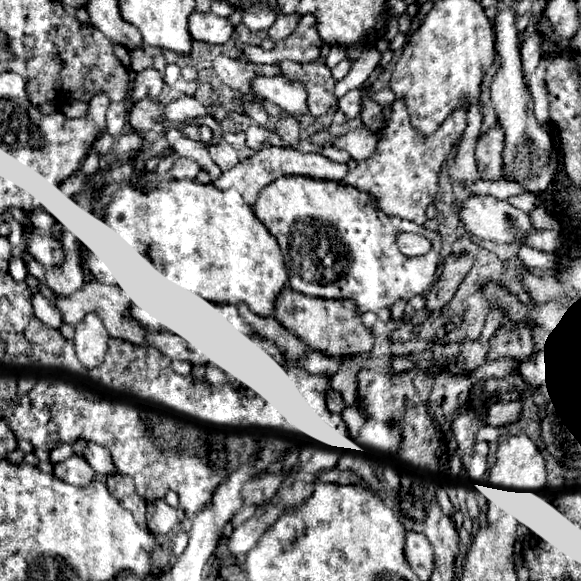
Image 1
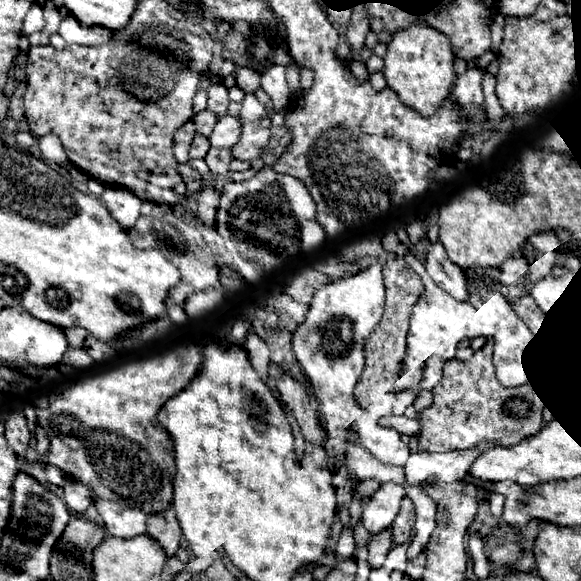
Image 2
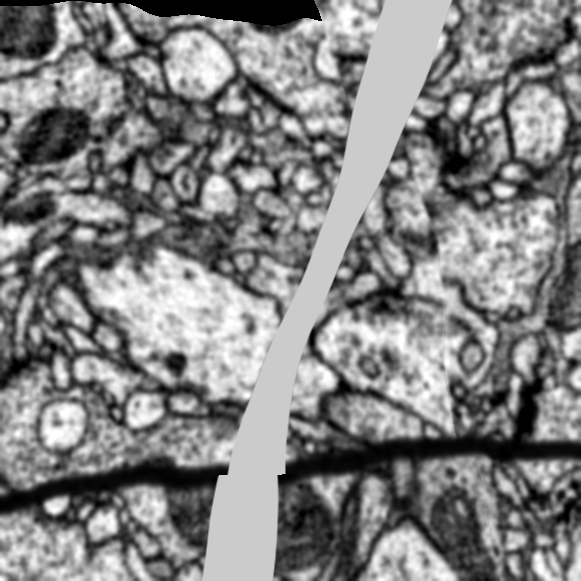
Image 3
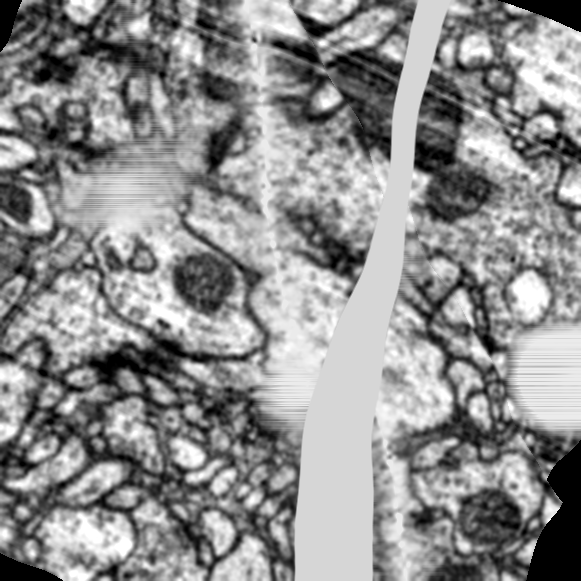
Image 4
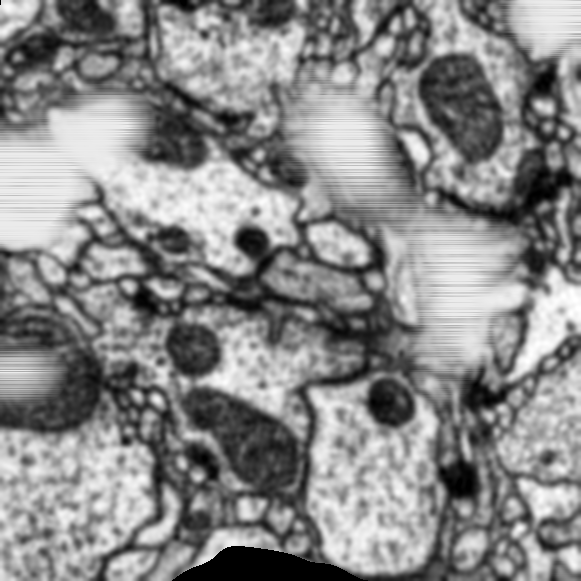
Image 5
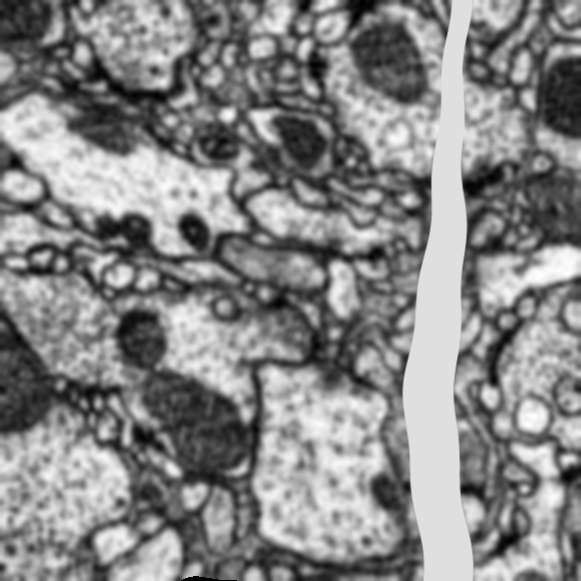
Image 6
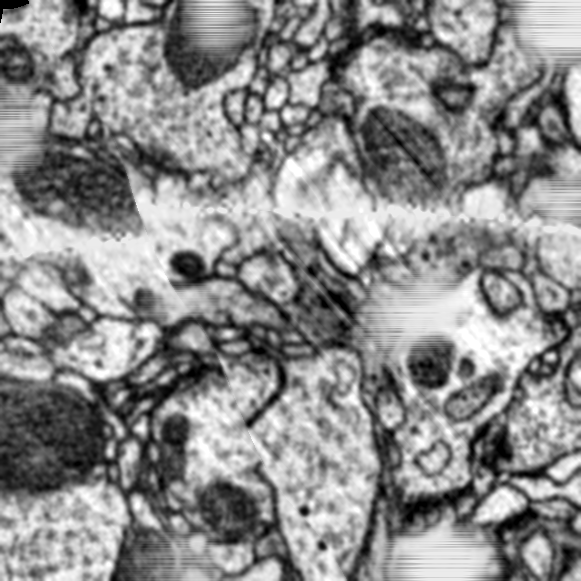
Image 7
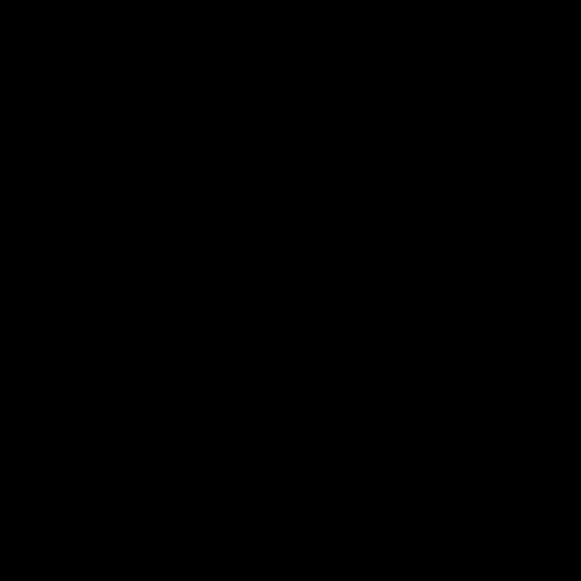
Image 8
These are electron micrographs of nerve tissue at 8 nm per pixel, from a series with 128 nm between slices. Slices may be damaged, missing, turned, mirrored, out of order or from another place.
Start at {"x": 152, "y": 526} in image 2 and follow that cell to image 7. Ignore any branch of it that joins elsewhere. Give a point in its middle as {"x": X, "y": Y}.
{"x": 273, "y": 544}

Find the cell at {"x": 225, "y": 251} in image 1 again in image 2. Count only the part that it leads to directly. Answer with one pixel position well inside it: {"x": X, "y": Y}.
{"x": 39, "y": 244}

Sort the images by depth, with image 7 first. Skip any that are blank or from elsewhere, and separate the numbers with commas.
7, 2, 5, 6, 3, 4, 1

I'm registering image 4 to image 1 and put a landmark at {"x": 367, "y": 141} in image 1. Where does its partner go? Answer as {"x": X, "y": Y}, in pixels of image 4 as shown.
{"x": 94, "y": 357}

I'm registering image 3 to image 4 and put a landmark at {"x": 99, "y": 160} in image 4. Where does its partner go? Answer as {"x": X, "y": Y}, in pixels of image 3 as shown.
{"x": 531, "y": 410}

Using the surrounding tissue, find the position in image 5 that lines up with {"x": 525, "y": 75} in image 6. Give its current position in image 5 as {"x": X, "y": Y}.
{"x": 574, "y": 115}

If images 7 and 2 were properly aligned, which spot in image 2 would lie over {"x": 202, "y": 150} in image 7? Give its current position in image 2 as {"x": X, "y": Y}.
{"x": 147, "y": 178}

